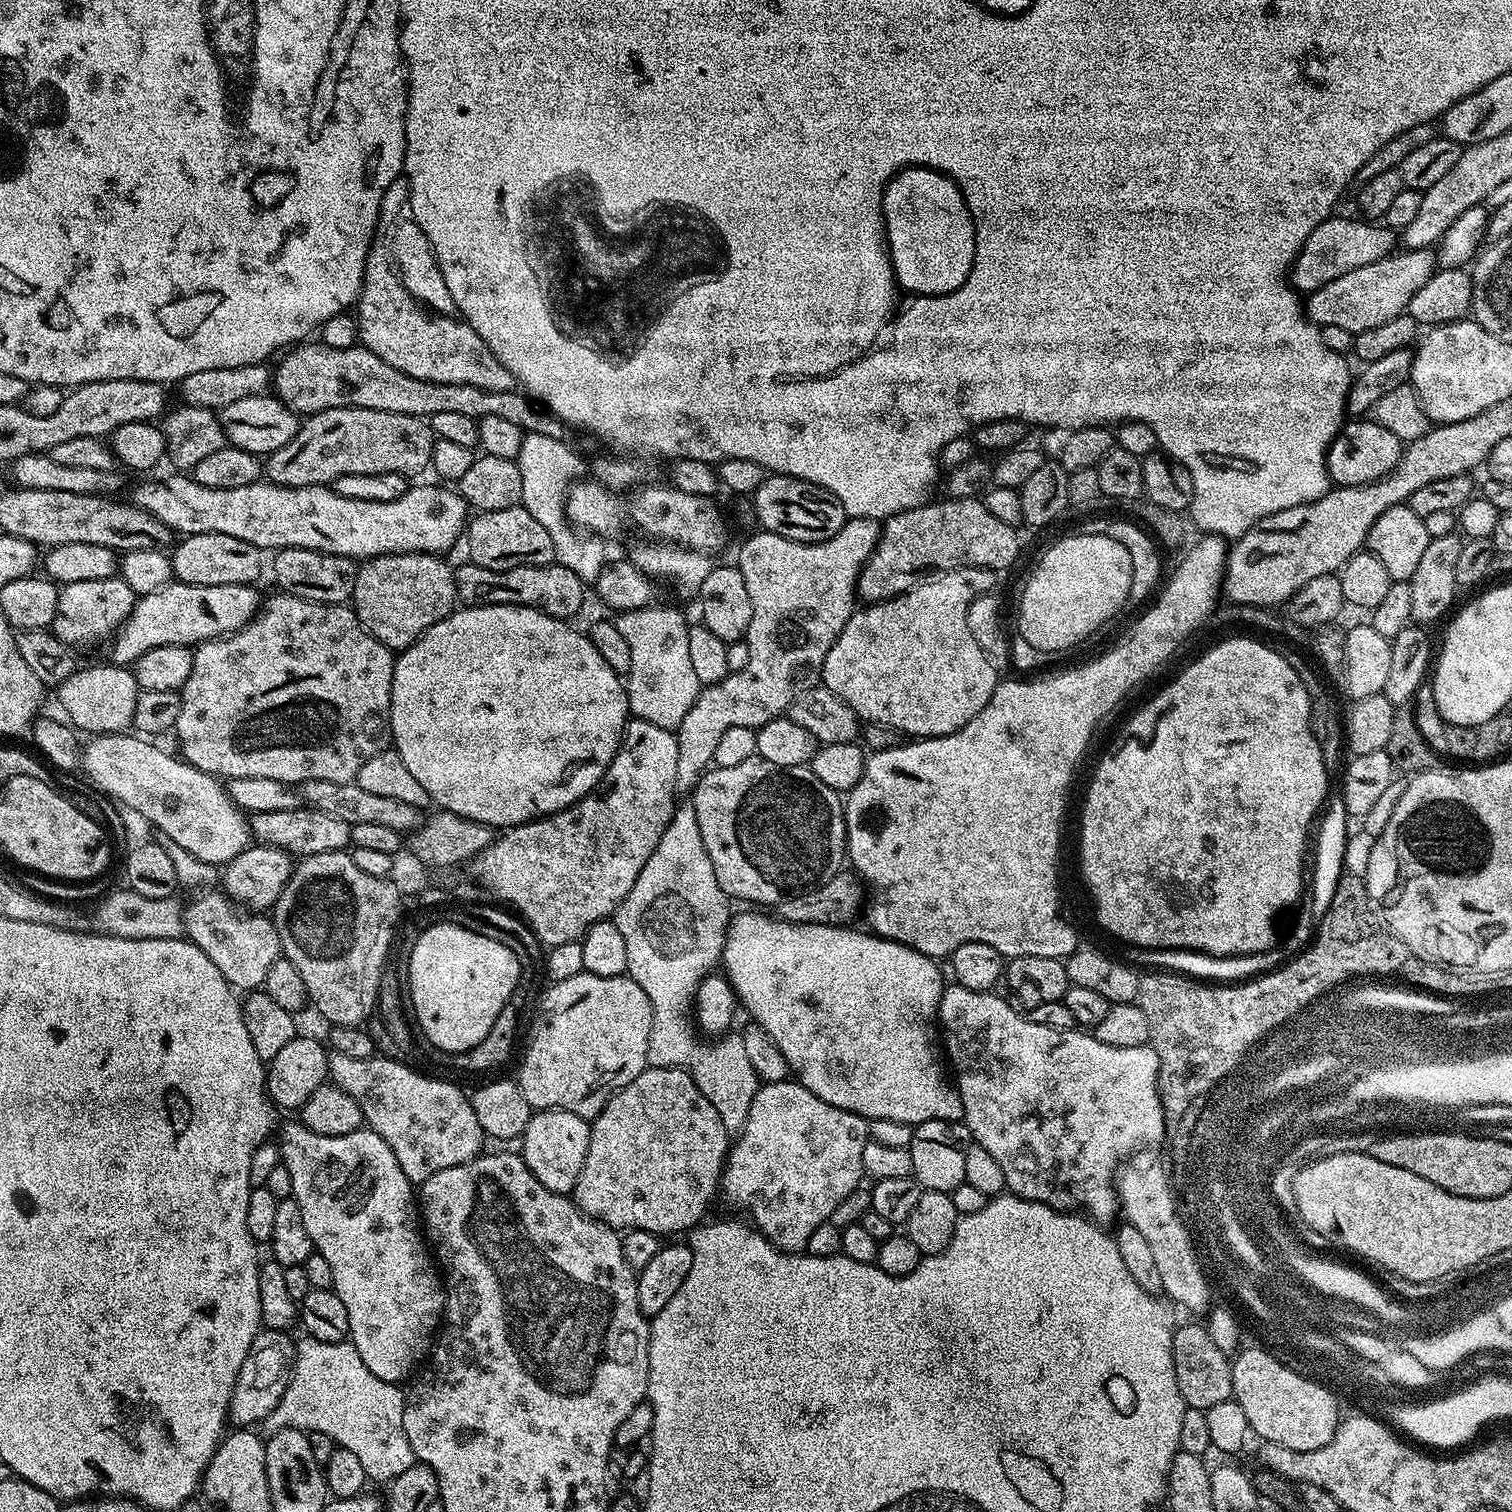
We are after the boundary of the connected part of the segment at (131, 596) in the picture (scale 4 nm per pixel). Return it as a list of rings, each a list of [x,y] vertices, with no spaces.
[[[119,578],[98,582],[74,582],[60,588],[58,610],[51,626],[60,641],[69,646],[92,644],[103,636],[111,637],[124,625],[132,608],[136,605],[137,594]]]

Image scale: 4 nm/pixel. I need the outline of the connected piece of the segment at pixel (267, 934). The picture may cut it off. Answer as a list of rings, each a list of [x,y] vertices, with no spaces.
[[[204,890],[201,896],[183,905],[184,936],[222,970],[222,978],[233,989],[256,990],[261,987],[270,966],[281,959],[276,921],[271,915],[249,910],[225,896],[220,890]]]

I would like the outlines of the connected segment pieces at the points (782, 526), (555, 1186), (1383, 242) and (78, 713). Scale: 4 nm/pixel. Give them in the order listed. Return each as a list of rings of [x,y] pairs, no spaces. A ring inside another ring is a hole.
[[[765,475],[762,486],[750,497],[756,520],[761,529],[782,538],[790,538],[803,544],[817,544],[826,538],[834,538],[845,522],[844,507],[824,488],[799,480],[793,476]]]
[[[545,1108],[533,1111],[519,1141],[519,1155],[523,1156],[530,1174],[534,1174],[534,1178],[538,1178],[546,1190],[568,1196],[578,1182],[578,1174],[582,1174],[582,1162],[586,1162],[586,1150],[590,1150],[591,1129],[589,1121],[566,1110]]]
[[[1329,215],[1306,238],[1300,253],[1290,265],[1290,283],[1297,293],[1307,294],[1326,286],[1326,282],[1334,282],[1334,278],[1342,278],[1342,274],[1350,274],[1350,270],[1358,270],[1358,266],[1370,266],[1370,262],[1378,262],[1391,256],[1398,248],[1398,236],[1393,229],[1369,222],[1363,218],[1347,220],[1344,216]]]
[[[113,664],[78,668],[56,690],[67,721],[77,731],[88,732],[90,736],[125,733],[132,725],[139,691],[135,673],[123,665]]]

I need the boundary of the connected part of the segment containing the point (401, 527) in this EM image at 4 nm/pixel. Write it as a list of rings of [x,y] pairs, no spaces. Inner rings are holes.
[[[172,475],[176,476],[138,485],[130,496],[131,503],[158,518],[173,533],[230,534],[230,538],[242,538],[242,542],[250,542],[261,550],[309,548],[342,554],[357,562],[403,552],[444,554],[447,548],[455,546],[459,536],[461,539],[465,535],[470,519],[470,509],[459,491],[451,492],[448,486],[412,486],[394,502],[362,502],[346,498],[326,484],[291,488],[257,482],[235,490],[214,490],[202,486],[191,475]]]

